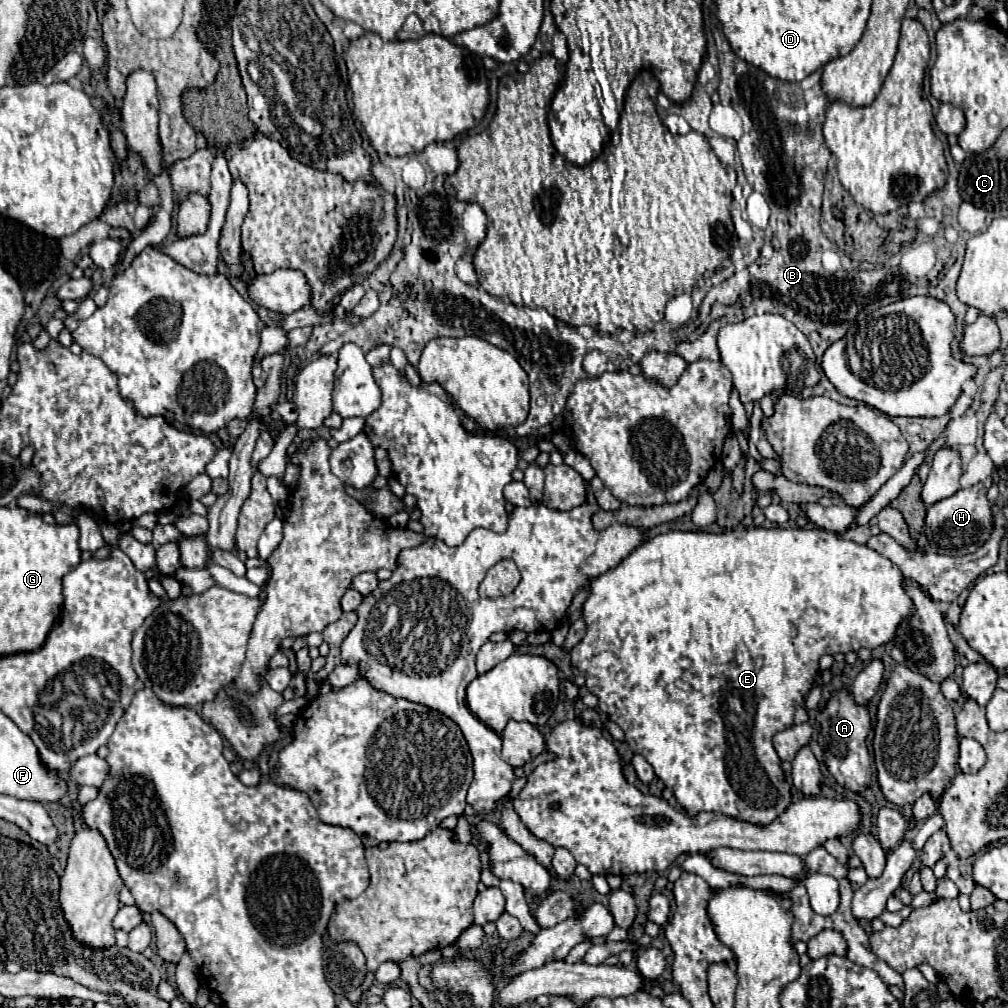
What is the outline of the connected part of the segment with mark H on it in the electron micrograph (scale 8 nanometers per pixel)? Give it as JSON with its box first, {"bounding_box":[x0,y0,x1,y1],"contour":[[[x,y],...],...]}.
{"bounding_box":[925,484,991,556],"contour":[[[975,484],[927,508],[925,536],[933,552],[947,556],[965,556],[983,546],[983,542],[987,542],[991,534],[991,502],[985,494],[985,484]]]}

